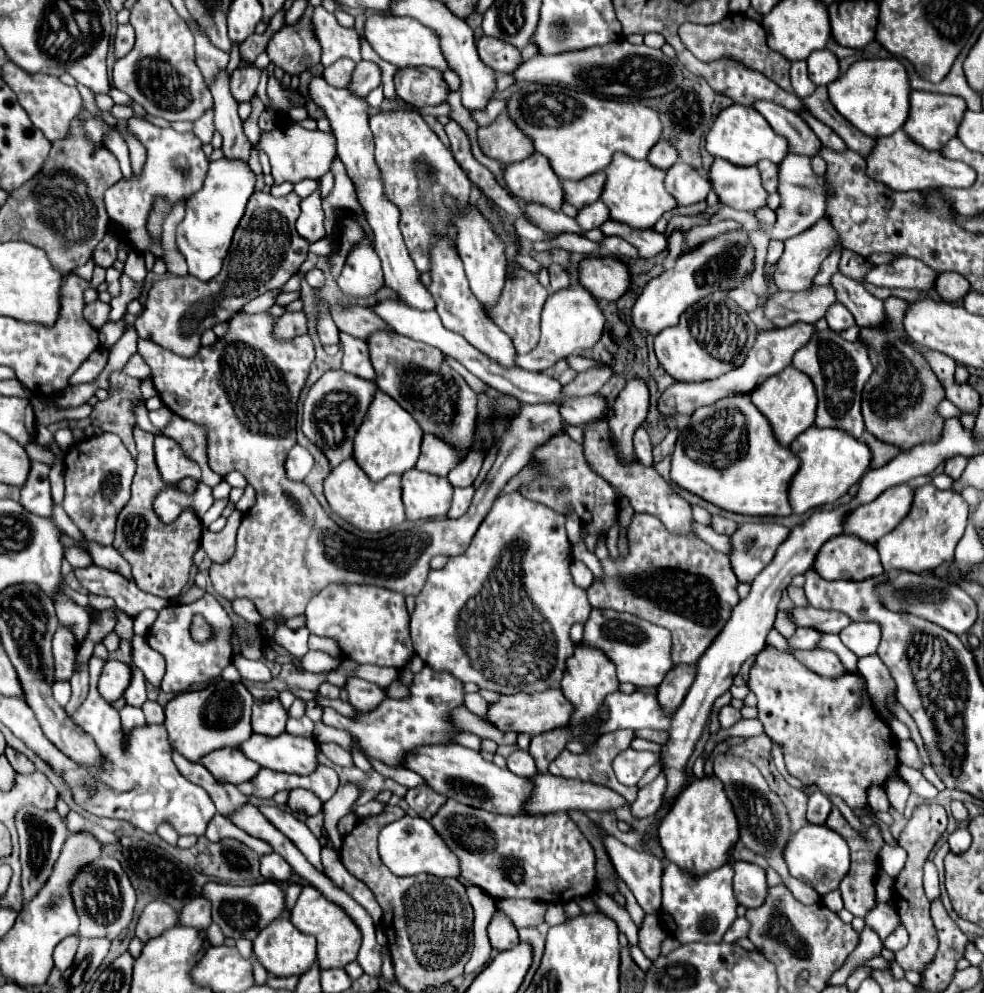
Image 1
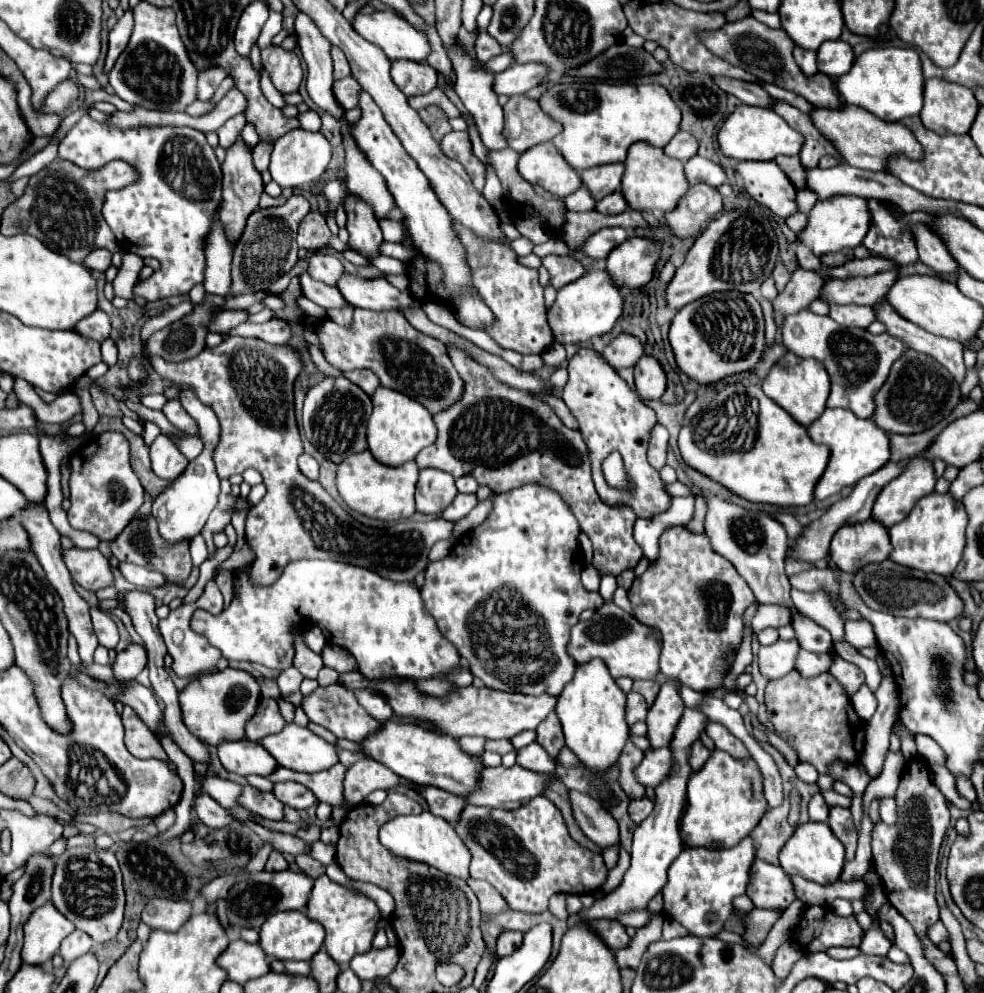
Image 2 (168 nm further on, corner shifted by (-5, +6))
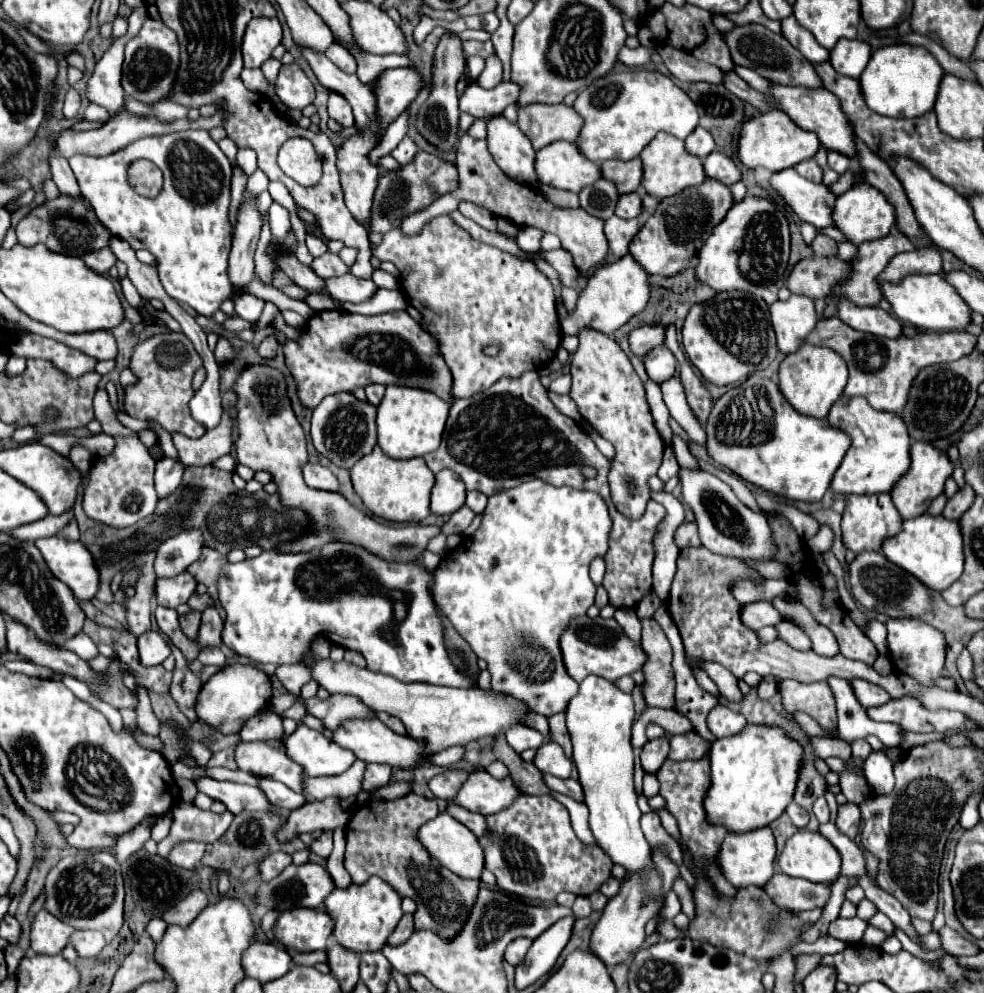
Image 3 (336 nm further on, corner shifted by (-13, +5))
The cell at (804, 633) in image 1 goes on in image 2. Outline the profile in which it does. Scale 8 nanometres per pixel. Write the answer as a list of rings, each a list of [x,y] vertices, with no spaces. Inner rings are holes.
[[[778,639],[774,645],[760,647],[758,663],[760,663],[762,675],[768,679],[784,677],[788,671],[792,671],[798,651],[800,651],[800,645],[796,643],[796,639],[792,639],[792,641]]]

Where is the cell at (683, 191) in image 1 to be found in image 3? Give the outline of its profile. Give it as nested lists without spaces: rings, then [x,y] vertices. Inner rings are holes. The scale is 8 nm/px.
[[[714,150],[712,154],[708,154],[704,158],[704,170],[706,170],[708,178],[716,178],[726,186],[732,186],[734,182],[738,182],[742,178],[742,172],[734,164],[734,160],[720,150]]]

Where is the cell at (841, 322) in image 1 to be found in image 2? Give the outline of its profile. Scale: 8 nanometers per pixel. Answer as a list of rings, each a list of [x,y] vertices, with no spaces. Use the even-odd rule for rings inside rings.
[[[855,304],[830,305],[830,317],[844,327],[858,327],[858,329],[866,329],[874,321],[874,313],[870,307]]]

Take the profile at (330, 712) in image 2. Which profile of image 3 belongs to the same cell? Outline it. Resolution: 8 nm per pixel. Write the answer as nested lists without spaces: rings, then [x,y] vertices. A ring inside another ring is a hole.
[[[332,694],[328,700],[318,700],[316,696],[306,700],[308,714],[322,720],[328,730],[336,730],[348,718],[374,718],[374,712],[354,696]]]

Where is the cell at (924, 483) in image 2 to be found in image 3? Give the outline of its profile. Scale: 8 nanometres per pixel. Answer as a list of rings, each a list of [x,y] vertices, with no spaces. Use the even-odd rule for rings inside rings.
[[[914,442],[910,454],[912,454],[910,456],[912,464],[910,464],[908,474],[890,492],[894,504],[896,504],[896,508],[904,520],[924,514],[928,510],[930,500],[944,492],[944,482],[950,478],[950,474],[954,470],[954,464],[950,462],[948,454],[940,452],[940,448],[936,448],[932,442]]]

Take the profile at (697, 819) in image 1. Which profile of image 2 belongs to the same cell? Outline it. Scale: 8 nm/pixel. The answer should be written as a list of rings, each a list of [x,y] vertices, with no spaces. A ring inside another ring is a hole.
[[[712,751],[708,763],[690,775],[688,779],[688,805],[680,819],[680,837],[686,847],[706,847],[706,849],[720,849],[720,847],[732,847],[740,843],[744,837],[750,835],[750,831],[758,825],[760,817],[766,813],[768,803],[764,799],[762,791],[762,775],[758,771],[758,765],[754,761],[736,761],[724,751]]]

